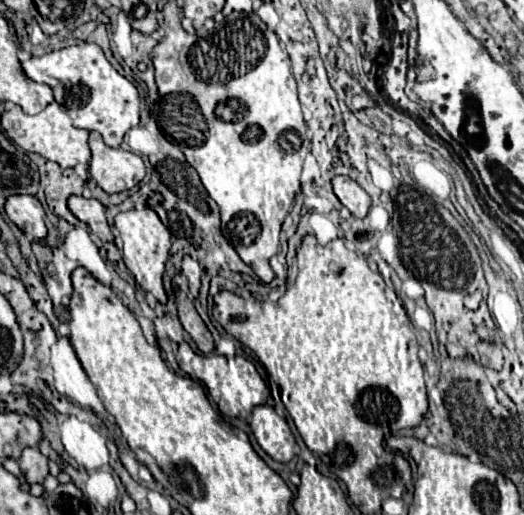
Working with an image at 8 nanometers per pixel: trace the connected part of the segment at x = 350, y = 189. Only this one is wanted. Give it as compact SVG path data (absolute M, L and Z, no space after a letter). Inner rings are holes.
M334 176L334 178L332 178L332 186L334 186L334 194L338 196L338 200L340 200L356 218L364 218L364 216L368 214L370 196L368 196L366 190L360 188L352 178L348 178L348 176Z

